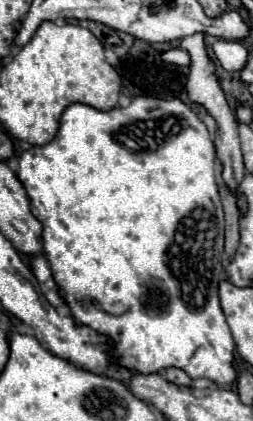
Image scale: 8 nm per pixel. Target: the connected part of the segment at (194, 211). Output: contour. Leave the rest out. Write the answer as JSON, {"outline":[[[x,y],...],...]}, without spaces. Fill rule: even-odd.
{"outline":[[[137,96],[127,108],[111,108],[107,112],[99,112],[87,104],[71,104],[65,108],[61,116],[61,128],[57,136],[45,146],[33,146],[19,158],[19,174],[23,188],[31,200],[33,216],[43,224],[43,252],[51,264],[53,278],[59,286],[59,294],[71,310],[71,316],[77,324],[89,326],[95,332],[113,340],[113,356],[119,366],[127,370],[135,370],[139,374],[155,374],[167,368],[181,368],[193,380],[209,378],[215,384],[231,384],[237,378],[233,368],[233,350],[235,342],[225,322],[225,314],[219,304],[219,282],[223,278],[223,206],[219,198],[219,190],[215,184],[215,146],[205,128],[205,124],[197,118],[197,114],[183,104],[179,98],[157,100],[147,96]],[[181,226],[181,248],[173,248],[177,238],[177,230]],[[89,304],[99,306],[99,314],[87,314]]]}

